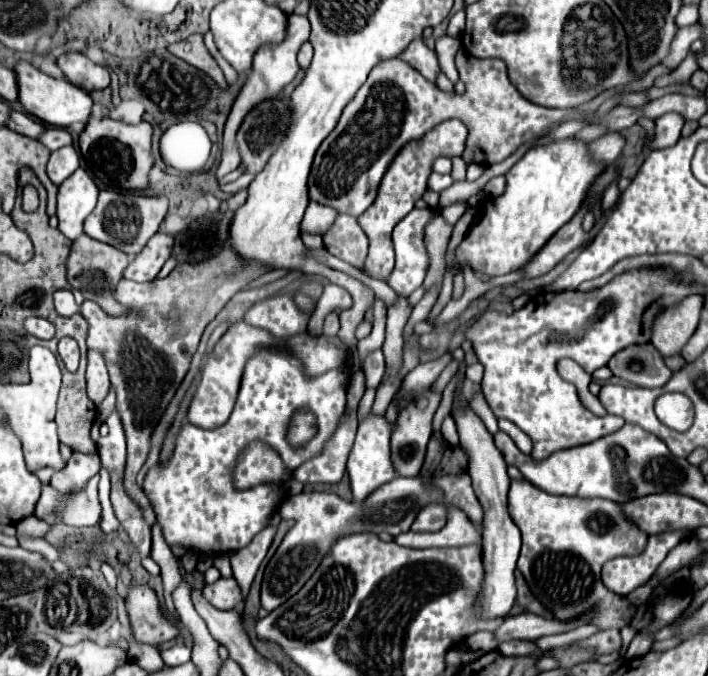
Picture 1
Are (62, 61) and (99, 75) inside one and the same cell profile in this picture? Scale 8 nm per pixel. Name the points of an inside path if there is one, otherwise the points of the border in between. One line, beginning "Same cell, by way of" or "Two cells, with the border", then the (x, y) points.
Same cell, by way of (79, 69)

